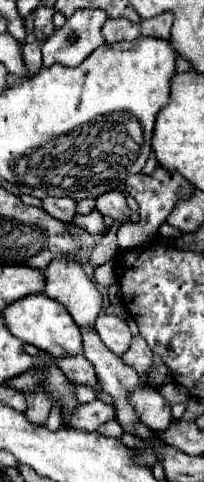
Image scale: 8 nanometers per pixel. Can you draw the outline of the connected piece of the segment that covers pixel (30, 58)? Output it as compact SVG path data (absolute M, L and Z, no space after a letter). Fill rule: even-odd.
M40 40L22 46L22 60L24 60L26 68L28 68L28 74L34 74L34 72L38 72L42 68L42 52L40 52L40 48L42 48Z

